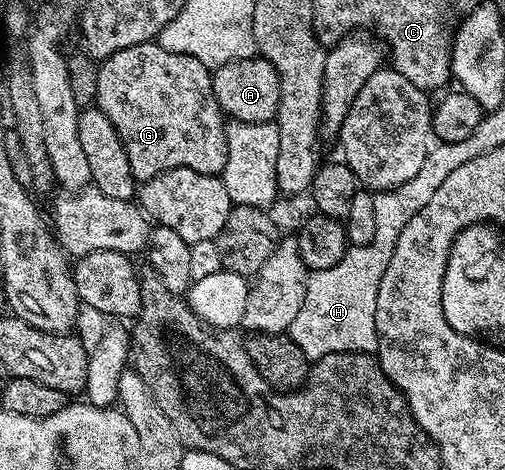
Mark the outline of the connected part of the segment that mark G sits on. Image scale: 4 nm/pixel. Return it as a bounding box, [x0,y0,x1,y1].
[95,41,227,181]

